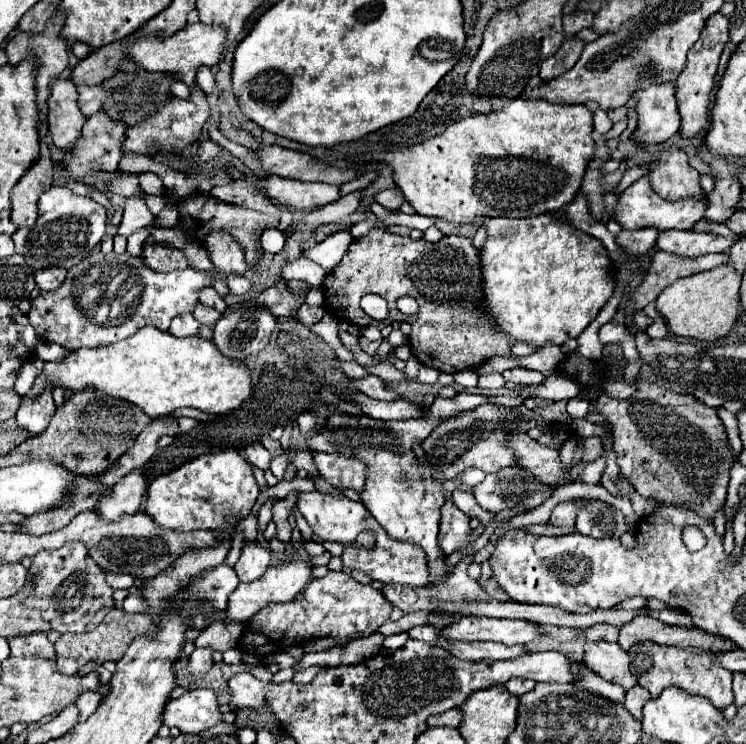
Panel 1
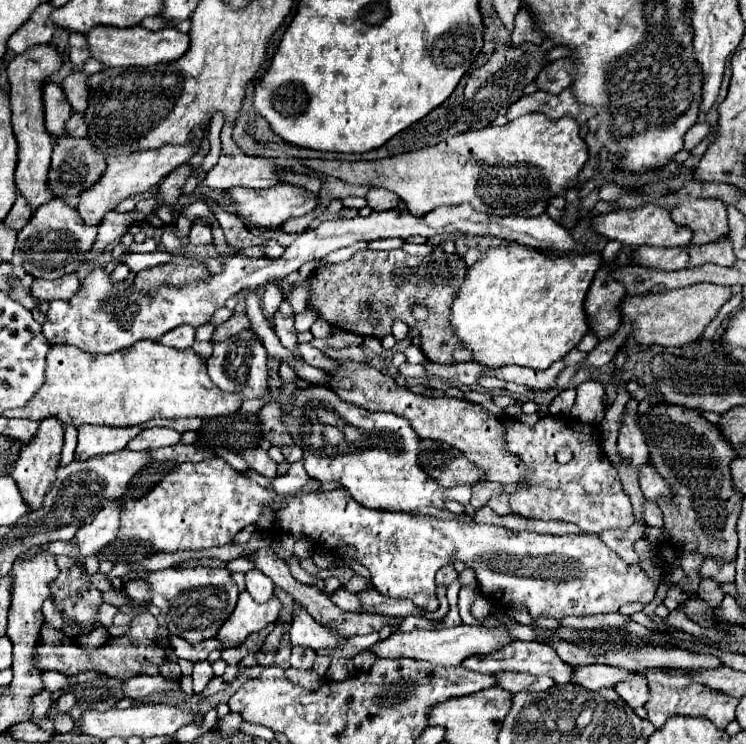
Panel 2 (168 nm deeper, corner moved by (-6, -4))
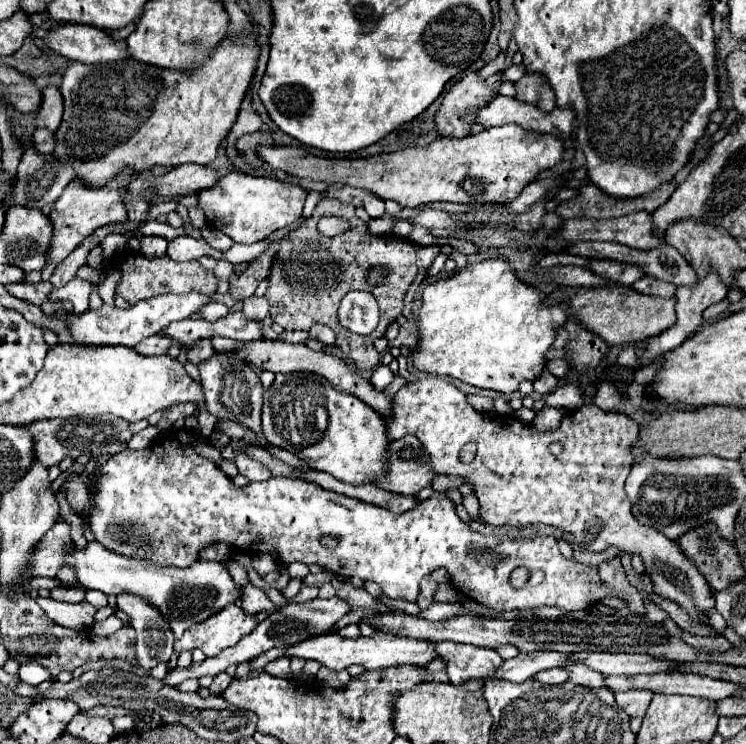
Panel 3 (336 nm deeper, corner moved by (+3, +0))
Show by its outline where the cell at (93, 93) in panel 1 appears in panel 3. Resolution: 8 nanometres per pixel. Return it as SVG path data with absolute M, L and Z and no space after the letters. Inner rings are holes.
M35 129L35 133L33 133L33 147L39 153L51 153L53 145L55 145L55 135L51 135L51 131Z

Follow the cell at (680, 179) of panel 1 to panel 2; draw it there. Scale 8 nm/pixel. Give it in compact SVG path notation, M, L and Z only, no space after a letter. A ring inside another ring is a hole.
M684 197L670 213L674 223L686 225L694 231L692 243L696 245L716 241L730 231L726 207L720 199Z

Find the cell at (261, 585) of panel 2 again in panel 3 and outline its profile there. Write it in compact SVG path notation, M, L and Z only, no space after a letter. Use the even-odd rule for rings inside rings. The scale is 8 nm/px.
M245 585L243 587L243 599L241 599L241 609L245 613L251 613L251 615L257 615L261 611L273 611L275 605L271 603L271 599L255 585Z

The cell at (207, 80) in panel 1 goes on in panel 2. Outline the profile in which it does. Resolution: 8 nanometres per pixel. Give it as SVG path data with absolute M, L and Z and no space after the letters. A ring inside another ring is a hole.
M225 123L220 134L222 144L222 155L218 165L208 171L206 175L206 185L212 189L230 189L230 187L254 187L254 189L266 189L266 187L274 187L284 183L280 179L280 171L288 171L284 169L278 159L270 159L270 157L254 157L254 155L246 155L240 147L236 147L234 139L232 139L234 126L230 123Z

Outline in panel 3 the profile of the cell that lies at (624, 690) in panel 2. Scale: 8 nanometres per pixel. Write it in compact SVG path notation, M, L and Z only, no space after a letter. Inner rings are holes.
M625 691L625 693L615 693L617 705L629 715L629 717L645 717L645 711L653 699L653 693L643 693L639 691Z

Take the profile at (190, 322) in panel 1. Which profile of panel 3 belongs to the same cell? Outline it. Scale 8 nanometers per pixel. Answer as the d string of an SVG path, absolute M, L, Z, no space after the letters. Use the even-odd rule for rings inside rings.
M157 333L157 335L151 335L143 341L139 341L139 345L135 345L133 349L139 355L163 355L163 353L167 353L171 343L173 343L171 337L159 337L159 333Z

